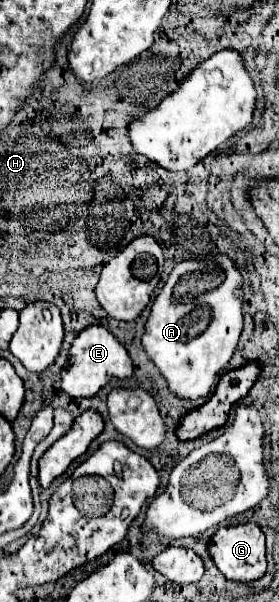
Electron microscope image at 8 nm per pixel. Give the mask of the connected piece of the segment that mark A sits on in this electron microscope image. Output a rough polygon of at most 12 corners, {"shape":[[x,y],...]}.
{"shape":[[226,253],[182,261],[142,345],[174,395],[210,393],[244,327]]}

